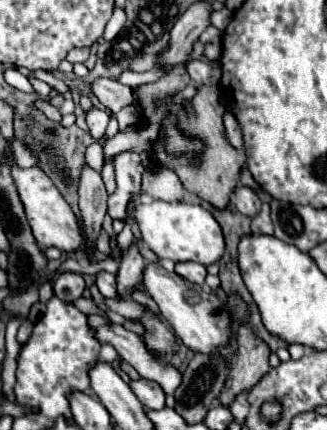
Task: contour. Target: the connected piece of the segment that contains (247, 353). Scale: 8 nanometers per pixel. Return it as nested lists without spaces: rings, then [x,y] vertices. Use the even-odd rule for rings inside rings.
[[[248,324],[238,328],[236,346],[238,346],[236,360],[230,366],[228,380],[218,398],[220,404],[224,404],[224,406],[230,406],[240,392],[244,392],[246,388],[252,388],[270,370],[270,366],[268,366],[270,350],[262,340],[258,340],[254,336],[254,332]]]

